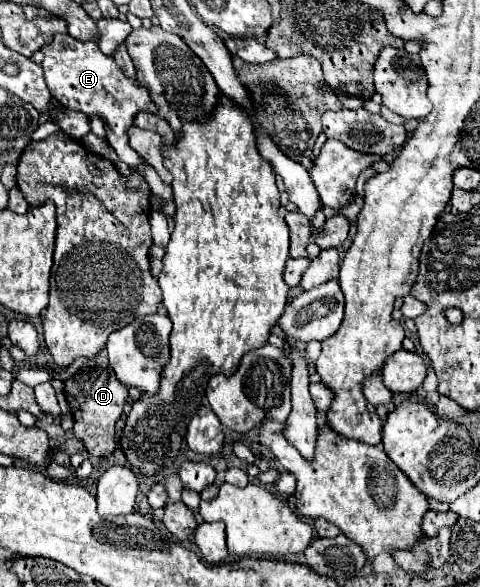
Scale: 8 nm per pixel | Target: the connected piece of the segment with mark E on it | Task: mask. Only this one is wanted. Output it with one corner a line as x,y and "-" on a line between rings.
56,34
56,38
42,48
42,54
44,54
44,60
42,60
42,70
44,70
44,82
52,94
54,100
58,100
64,108
72,108
76,112
82,112
86,116
100,116
100,120
104,122
106,126
106,136
108,136
108,142
110,146
114,148
114,152
118,154
120,162
136,168
138,164
142,164
144,160
128,146
128,136
126,136
126,130
134,124
134,116
138,112
156,112
156,106
148,94
148,90
144,90
142,86
138,86
136,82
128,80
122,72
120,72
120,66
116,66
114,58
102,54
102,50
94,44
94,42
80,42
76,38
72,38
70,34

